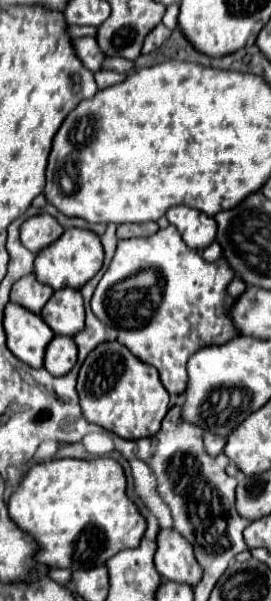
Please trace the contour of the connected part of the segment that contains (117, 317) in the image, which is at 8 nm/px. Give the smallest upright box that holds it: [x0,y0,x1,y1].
[92,226,238,396]

